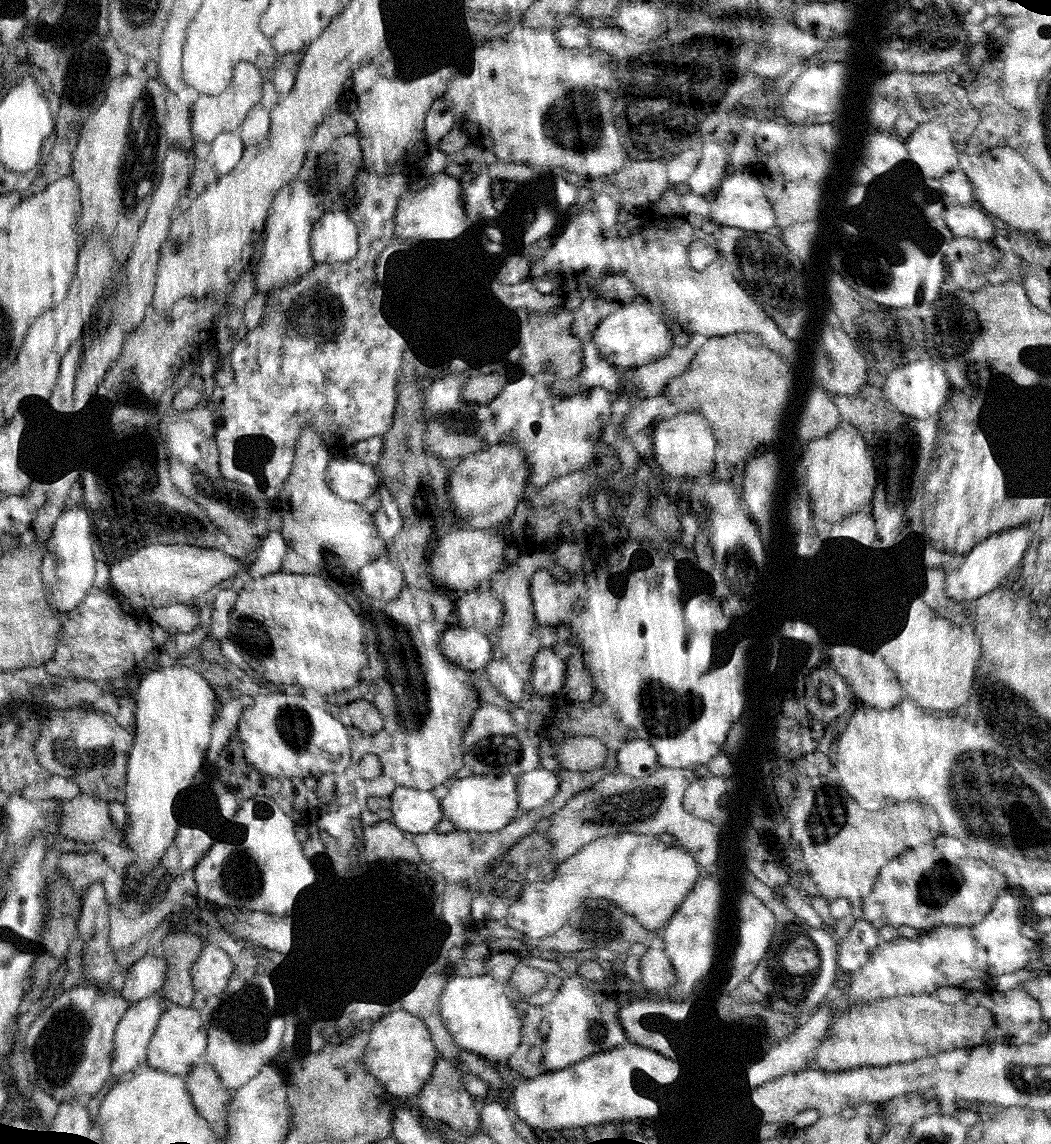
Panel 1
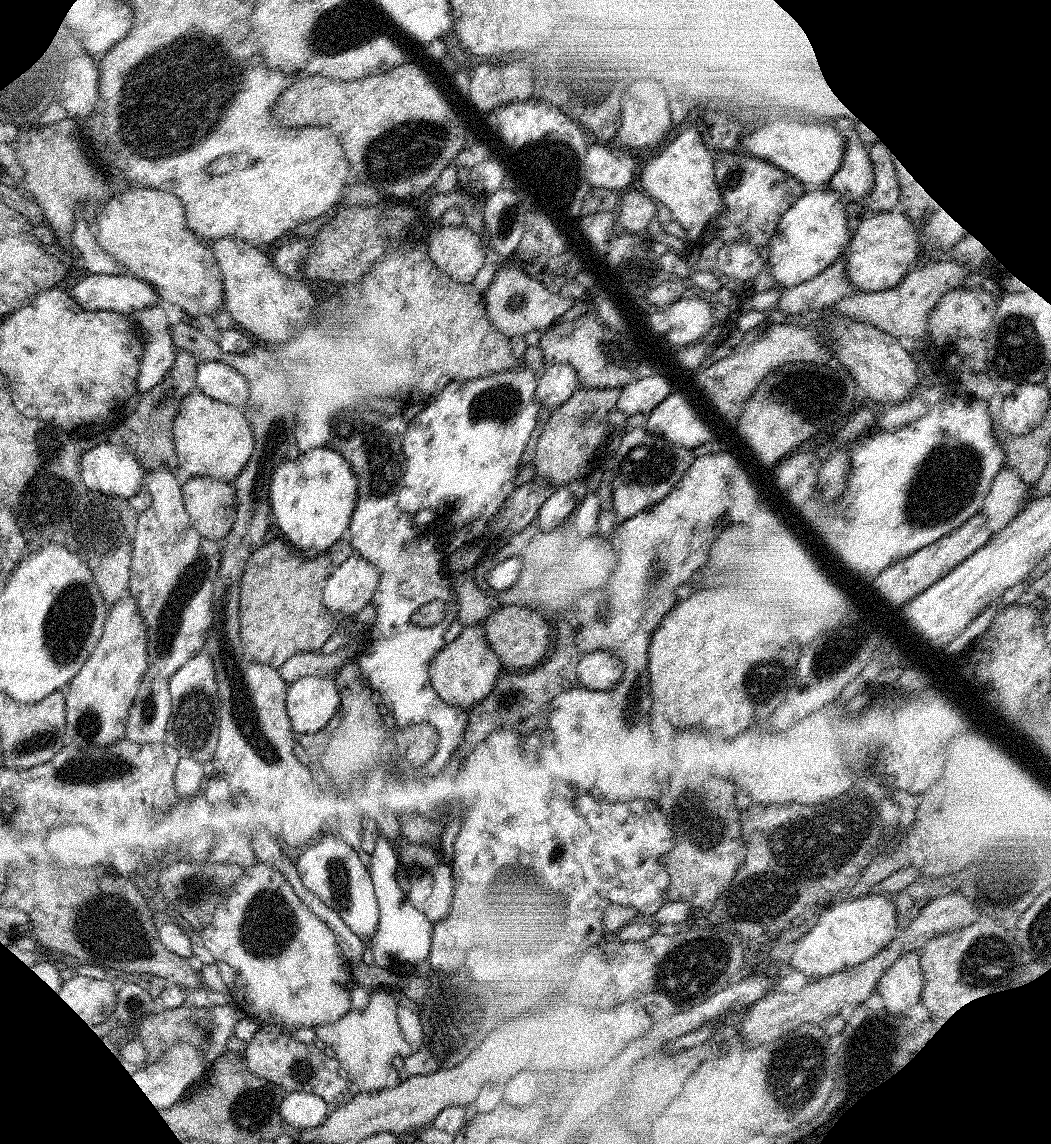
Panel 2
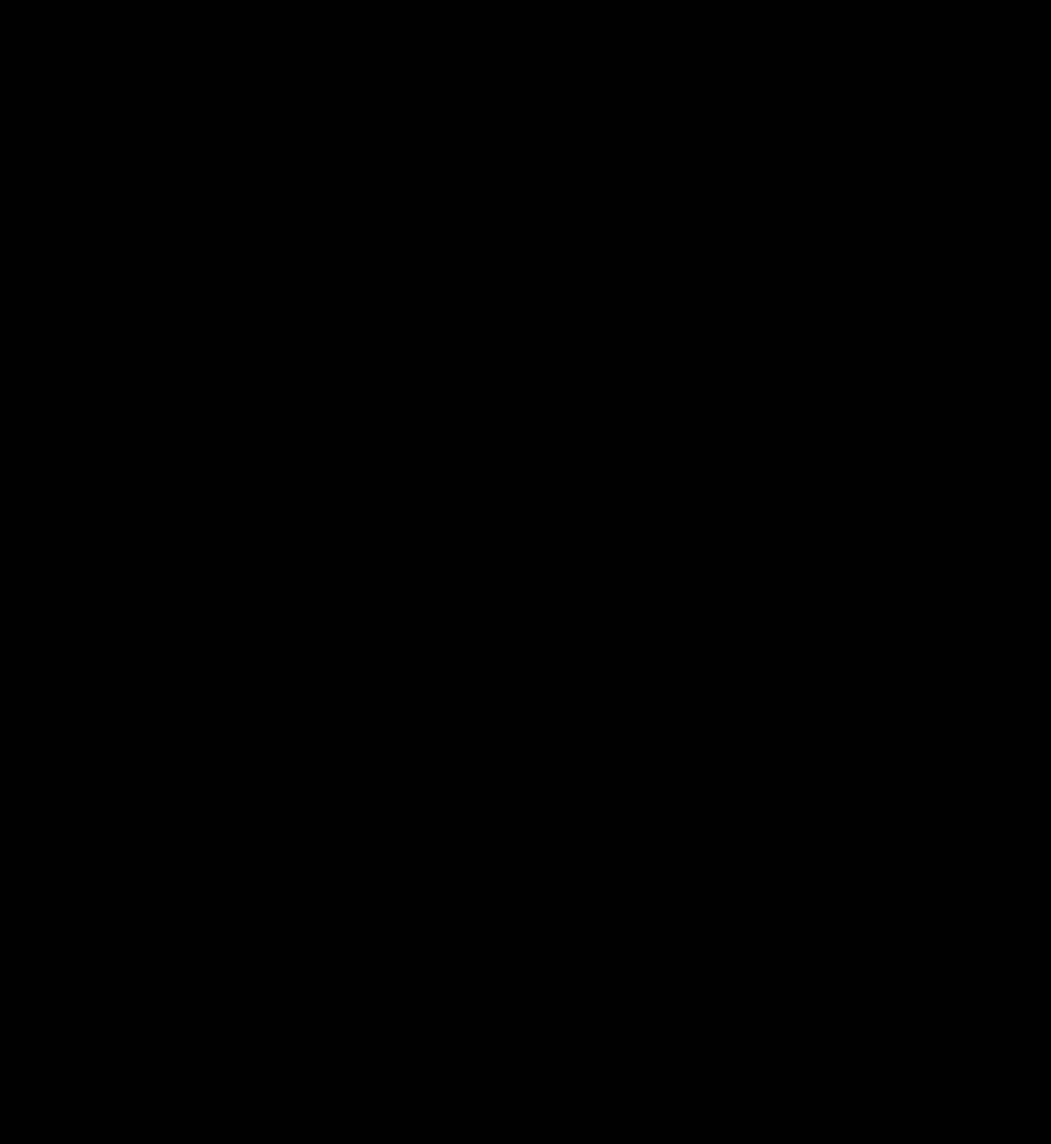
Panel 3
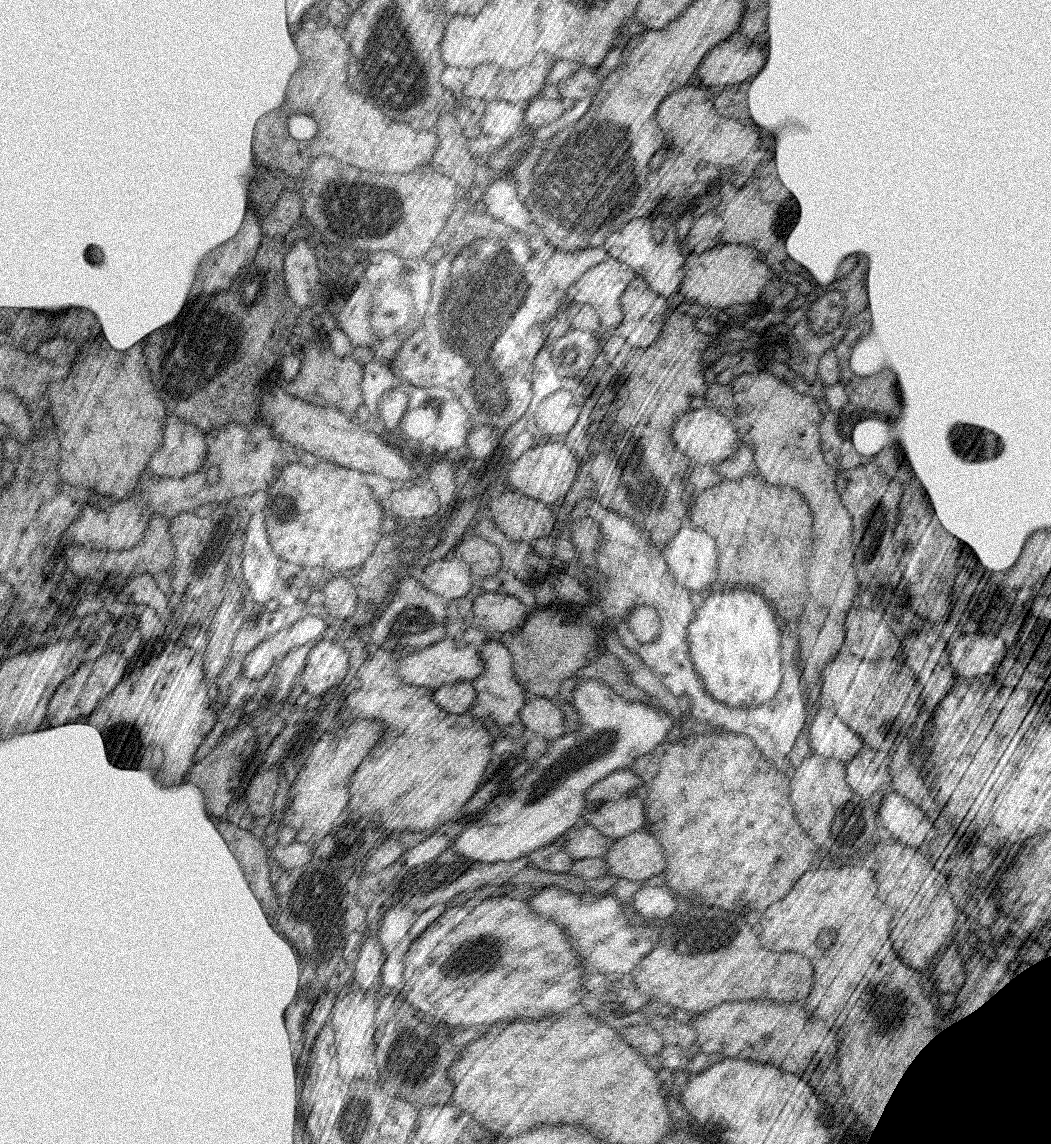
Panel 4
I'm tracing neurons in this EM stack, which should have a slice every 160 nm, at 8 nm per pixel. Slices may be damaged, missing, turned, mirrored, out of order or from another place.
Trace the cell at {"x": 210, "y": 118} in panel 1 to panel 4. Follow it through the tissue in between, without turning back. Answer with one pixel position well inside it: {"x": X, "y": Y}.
{"x": 488, "y": 83}

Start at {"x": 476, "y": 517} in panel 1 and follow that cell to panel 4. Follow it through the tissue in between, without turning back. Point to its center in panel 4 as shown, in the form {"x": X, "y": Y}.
{"x": 543, "y": 474}

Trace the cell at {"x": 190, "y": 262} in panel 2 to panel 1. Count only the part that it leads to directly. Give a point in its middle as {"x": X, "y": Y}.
{"x": 939, "y": 666}

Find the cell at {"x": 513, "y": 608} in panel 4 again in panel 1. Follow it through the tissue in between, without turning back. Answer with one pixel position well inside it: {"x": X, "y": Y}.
{"x": 549, "y": 672}

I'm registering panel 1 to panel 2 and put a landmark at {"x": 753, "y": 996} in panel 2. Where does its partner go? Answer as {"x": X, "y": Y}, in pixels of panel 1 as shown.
{"x": 65, "y": 387}

